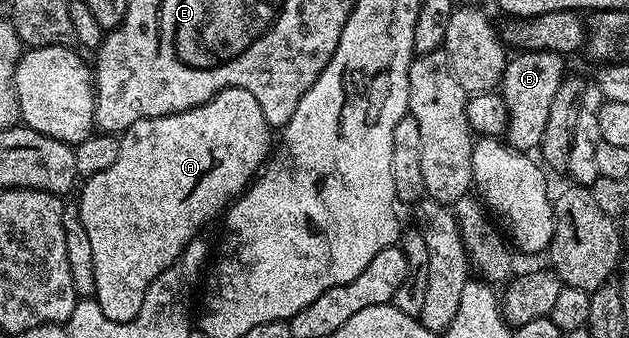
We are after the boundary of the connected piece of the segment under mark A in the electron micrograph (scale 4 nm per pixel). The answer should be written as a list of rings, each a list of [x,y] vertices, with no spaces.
[[[229,86],[217,93],[210,102],[204,102],[178,114],[139,120],[135,124],[131,124],[131,128],[127,128],[120,135],[121,147],[115,164],[111,164],[111,168],[107,168],[104,172],[95,172],[95,176],[84,179],[80,183],[81,198],[76,199],[77,214],[83,220],[83,229],[87,232],[87,240],[91,240],[91,253],[95,259],[95,301],[99,304],[103,316],[107,316],[107,320],[130,322],[139,312],[147,288],[151,288],[154,280],[185,251],[185,245],[188,242],[192,242],[202,233],[201,229],[217,213],[218,217],[252,183],[255,175],[264,167],[270,157],[269,133],[271,133],[271,127],[269,121],[263,116],[263,108],[259,108],[259,100],[255,100],[255,96],[251,96],[251,92],[247,92],[247,88]]]

